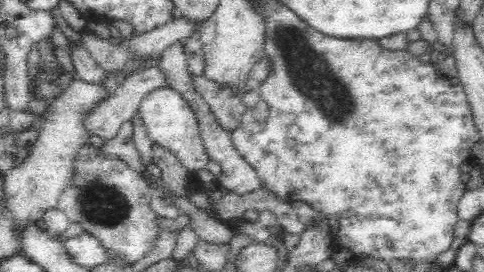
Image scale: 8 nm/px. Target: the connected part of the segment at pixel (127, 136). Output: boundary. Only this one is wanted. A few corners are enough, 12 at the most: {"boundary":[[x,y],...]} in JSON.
{"boundary":[[130,121],[104,142],[113,153],[139,175],[146,174],[145,160],[133,143]]}

